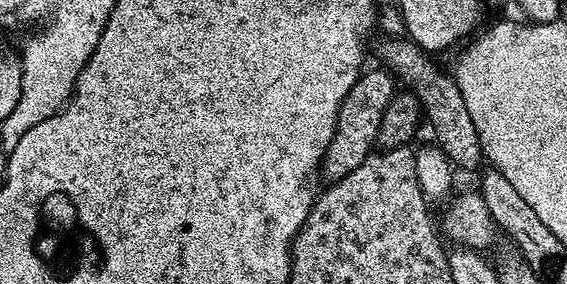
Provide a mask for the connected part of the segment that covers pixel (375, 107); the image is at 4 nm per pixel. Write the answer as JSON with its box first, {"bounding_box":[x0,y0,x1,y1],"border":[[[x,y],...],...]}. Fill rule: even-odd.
{"bounding_box":[322,68,398,182],"border":[[[369,68],[361,72],[342,103],[336,120],[336,133],[330,139],[330,147],[326,147],[326,155],[322,162],[322,177],[323,180],[325,177],[325,182],[340,181],[346,175],[350,175],[350,171],[354,171],[354,167],[358,167],[358,163],[365,161],[368,154],[373,152],[378,127],[382,123],[382,111],[386,111],[390,99],[398,92],[393,74],[387,68],[379,68]]]}

